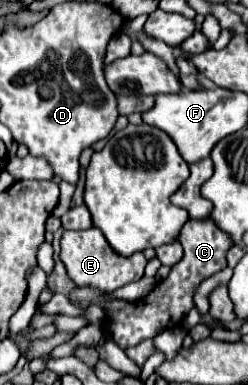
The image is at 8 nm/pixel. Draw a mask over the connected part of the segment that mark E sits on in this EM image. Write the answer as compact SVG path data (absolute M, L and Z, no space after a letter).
M90 228L86 232L66 230L62 236L60 258L68 270L68 276L72 278L72 282L76 286L88 286L88 288L96 288L100 292L114 292L134 280L140 280L144 276L144 268L146 268L146 258L142 252L138 252L130 258L118 256L110 248L110 244L106 244L106 238L102 236L102 232L98 228Z

